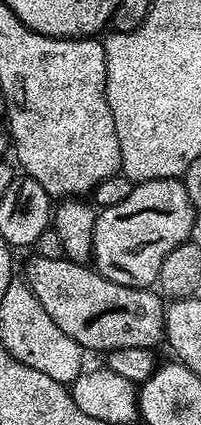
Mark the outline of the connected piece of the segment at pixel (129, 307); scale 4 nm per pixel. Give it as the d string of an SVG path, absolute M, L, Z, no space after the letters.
M36 256L32 260L33 262L22 274L23 281L27 282L30 292L34 292L38 304L42 304L46 316L50 316L50 320L54 320L54 324L58 324L58 328L62 328L62 332L66 332L66 336L70 336L70 340L77 342L85 351L107 352L118 348L138 348L139 346L152 348L155 347L156 341L164 338L166 306L155 289L139 290L122 284L114 284L85 263L70 262L65 257L44 259Z

